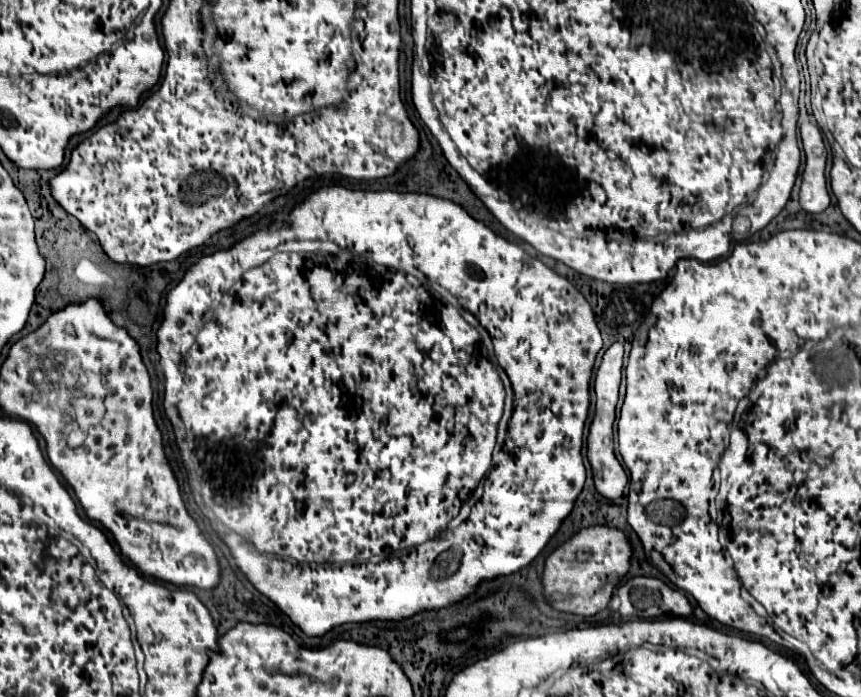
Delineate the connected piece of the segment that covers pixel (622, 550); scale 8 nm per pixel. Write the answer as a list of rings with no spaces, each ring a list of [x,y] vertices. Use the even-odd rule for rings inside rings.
[[[609,525],[583,527],[549,555],[543,575],[545,595],[549,603],[559,611],[577,613],[585,617],[597,615],[615,597],[621,579],[631,569],[631,557],[633,545],[623,529]]]

